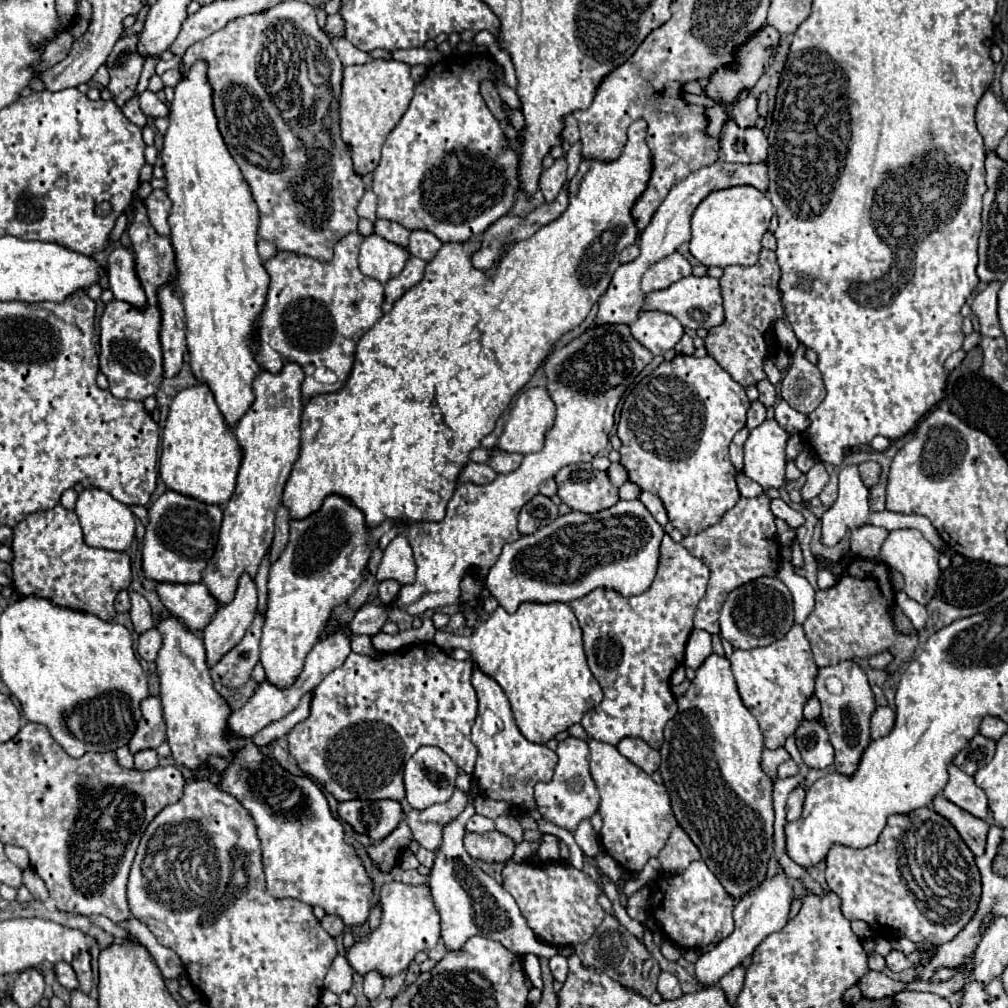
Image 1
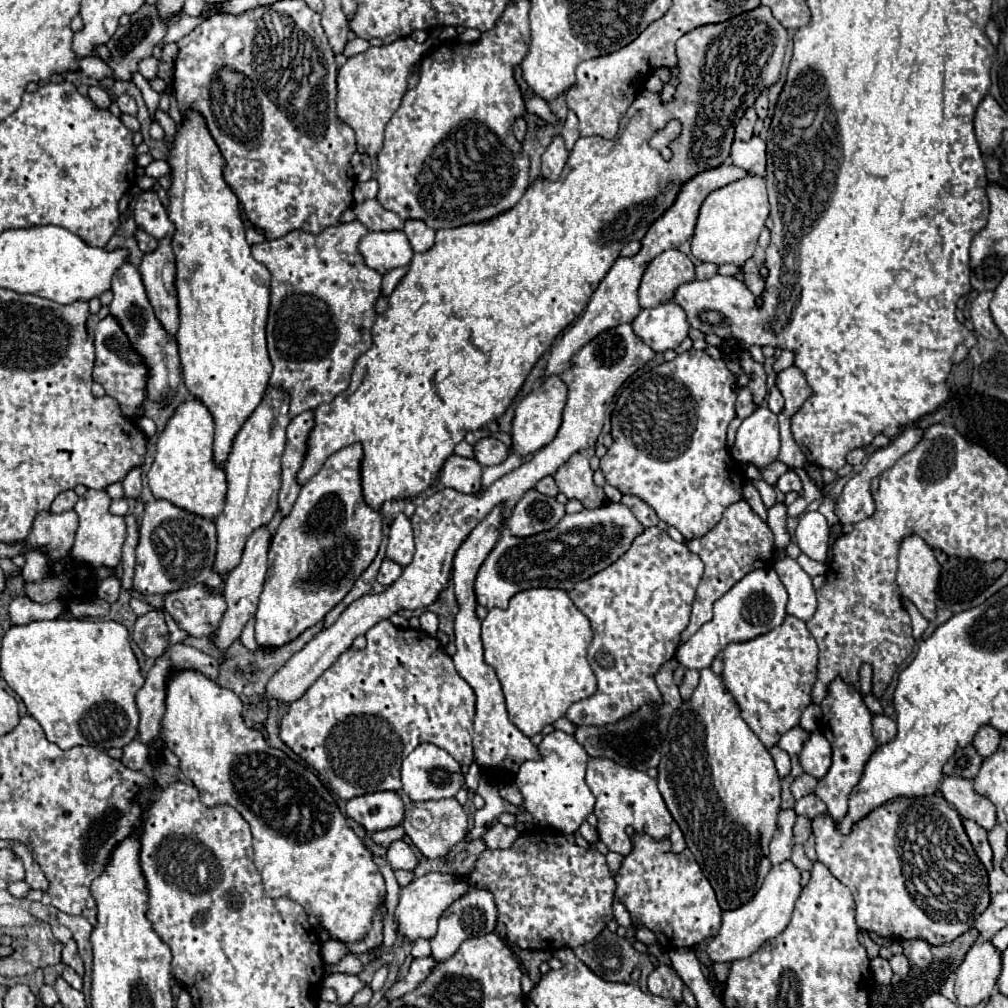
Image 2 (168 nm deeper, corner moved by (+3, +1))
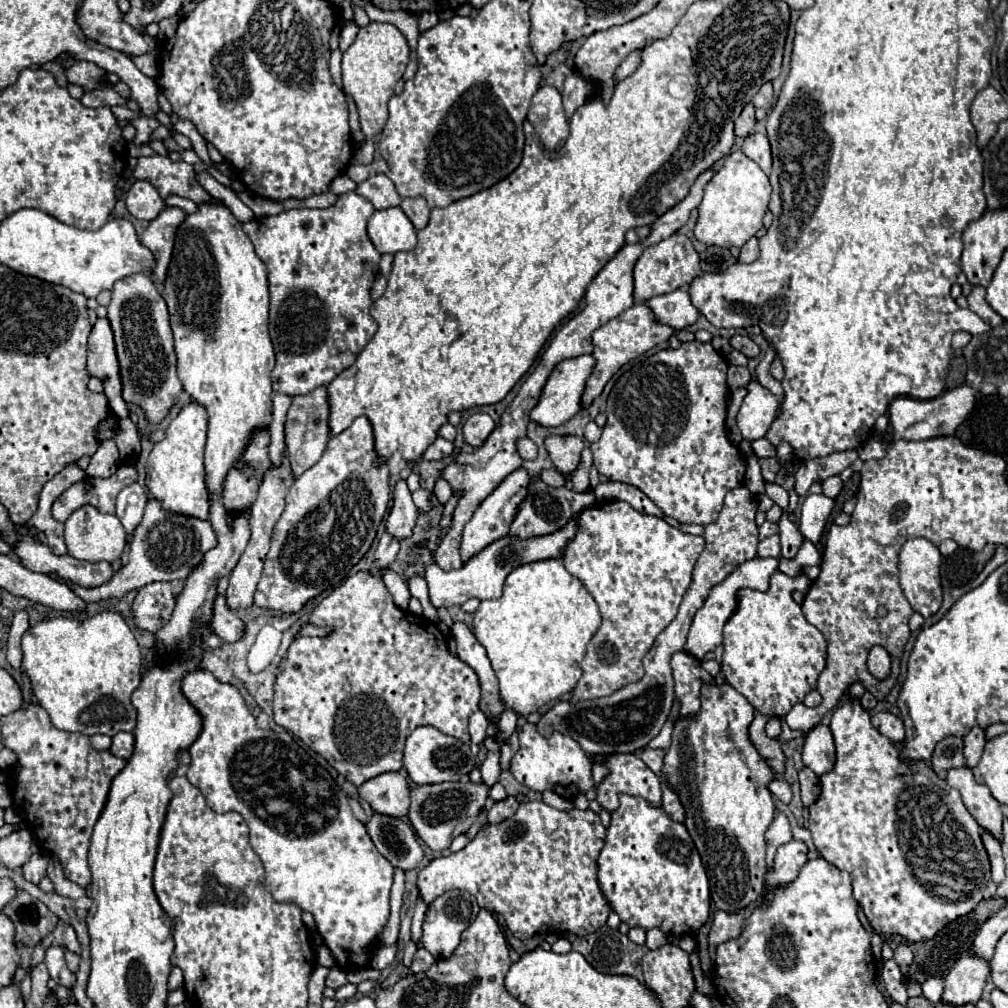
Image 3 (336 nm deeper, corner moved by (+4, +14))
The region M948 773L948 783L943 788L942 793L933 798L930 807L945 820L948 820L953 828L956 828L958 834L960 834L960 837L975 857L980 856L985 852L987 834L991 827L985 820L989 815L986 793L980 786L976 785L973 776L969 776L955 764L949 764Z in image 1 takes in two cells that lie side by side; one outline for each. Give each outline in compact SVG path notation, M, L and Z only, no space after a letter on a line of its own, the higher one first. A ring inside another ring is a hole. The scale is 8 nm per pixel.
M953 763L949 764L948 773L948 783L940 794L962 810L970 812L972 816L986 819L989 815L987 796L984 790L976 785L973 776L969 776Z
M941 794L933 798L930 807L945 820L948 820L953 828L956 828L975 857L985 852L987 834L991 827L985 819L972 816L970 812L962 810L960 806L956 806Z

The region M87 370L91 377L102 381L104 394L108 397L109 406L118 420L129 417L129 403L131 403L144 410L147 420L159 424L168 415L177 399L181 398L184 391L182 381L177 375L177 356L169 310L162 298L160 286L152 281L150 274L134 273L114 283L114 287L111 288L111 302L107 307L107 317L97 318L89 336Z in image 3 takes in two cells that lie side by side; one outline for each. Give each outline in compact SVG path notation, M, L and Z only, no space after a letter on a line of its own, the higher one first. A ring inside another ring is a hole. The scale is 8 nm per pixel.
M134 273L121 278L111 288L107 320L116 343L124 401L137 404L144 410L147 420L159 424L184 392L182 381L177 375L177 356L169 310L162 298L160 286L152 281L150 274Z
M98 317L93 324L87 346L87 370L91 377L102 381L113 415L118 420L128 418L129 403L122 396L120 364L113 330L107 317Z

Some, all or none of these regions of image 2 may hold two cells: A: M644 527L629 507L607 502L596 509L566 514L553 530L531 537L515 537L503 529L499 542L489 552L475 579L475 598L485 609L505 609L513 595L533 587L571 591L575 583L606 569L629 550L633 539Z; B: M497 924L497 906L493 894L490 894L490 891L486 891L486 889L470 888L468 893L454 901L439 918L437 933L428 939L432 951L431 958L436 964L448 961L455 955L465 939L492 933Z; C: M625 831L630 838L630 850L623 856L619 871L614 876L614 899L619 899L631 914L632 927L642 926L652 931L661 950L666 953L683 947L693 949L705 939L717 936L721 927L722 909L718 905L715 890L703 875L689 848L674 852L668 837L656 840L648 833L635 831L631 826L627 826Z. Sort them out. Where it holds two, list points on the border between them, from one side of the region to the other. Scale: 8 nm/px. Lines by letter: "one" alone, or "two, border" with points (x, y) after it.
A: one
B: one
C: one

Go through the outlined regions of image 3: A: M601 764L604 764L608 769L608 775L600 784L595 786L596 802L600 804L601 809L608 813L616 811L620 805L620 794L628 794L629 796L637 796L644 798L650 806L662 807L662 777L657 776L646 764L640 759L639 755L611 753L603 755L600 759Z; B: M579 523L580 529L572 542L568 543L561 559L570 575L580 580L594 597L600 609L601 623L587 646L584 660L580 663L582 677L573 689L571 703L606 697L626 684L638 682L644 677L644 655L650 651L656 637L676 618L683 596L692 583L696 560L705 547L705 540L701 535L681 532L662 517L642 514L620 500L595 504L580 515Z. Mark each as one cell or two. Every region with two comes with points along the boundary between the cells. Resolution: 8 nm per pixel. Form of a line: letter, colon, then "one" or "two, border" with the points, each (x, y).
A: one
B: one

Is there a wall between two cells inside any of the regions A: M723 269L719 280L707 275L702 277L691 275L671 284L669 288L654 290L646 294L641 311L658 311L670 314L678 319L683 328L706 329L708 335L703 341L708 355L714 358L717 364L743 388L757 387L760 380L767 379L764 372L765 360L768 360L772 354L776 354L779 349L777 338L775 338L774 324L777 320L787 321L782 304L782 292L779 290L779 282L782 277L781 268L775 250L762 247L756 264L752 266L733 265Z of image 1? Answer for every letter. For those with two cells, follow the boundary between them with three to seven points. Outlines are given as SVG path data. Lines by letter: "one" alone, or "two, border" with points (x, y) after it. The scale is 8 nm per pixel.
A: two, border (718, 280), (724, 316), (720, 323), (713, 325), (707, 331)

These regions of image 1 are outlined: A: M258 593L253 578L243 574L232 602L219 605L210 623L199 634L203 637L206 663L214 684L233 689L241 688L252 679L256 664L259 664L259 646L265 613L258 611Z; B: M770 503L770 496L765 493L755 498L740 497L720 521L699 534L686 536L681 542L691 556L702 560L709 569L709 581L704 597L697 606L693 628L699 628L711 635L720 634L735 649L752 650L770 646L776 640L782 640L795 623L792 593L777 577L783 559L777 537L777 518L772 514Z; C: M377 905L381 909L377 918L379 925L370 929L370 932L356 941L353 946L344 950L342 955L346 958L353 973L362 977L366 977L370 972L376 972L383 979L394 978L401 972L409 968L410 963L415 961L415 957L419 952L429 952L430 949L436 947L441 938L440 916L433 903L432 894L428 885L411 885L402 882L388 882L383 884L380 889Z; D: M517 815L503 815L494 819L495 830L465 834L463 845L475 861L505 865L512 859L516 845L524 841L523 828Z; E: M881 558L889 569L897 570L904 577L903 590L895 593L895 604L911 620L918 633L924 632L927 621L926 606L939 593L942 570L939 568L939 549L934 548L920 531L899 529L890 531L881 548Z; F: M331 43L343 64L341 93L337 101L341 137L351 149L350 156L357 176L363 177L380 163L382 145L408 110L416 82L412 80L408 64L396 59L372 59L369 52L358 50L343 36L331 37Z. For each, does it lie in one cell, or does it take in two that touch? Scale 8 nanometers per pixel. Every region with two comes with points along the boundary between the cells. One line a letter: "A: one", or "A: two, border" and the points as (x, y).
A: two, border (257, 610), (238, 643), (210, 667)
B: two, border (776, 577), (763, 575), (736, 587), (721, 605), (718, 616), (720, 633)
C: one
D: two, border (495, 828), (497, 831), (507, 835), (516, 844)
E: two, border (903, 590), (911, 599), (925, 607)
F: two, border (372, 61), (357, 64), (343, 67)

